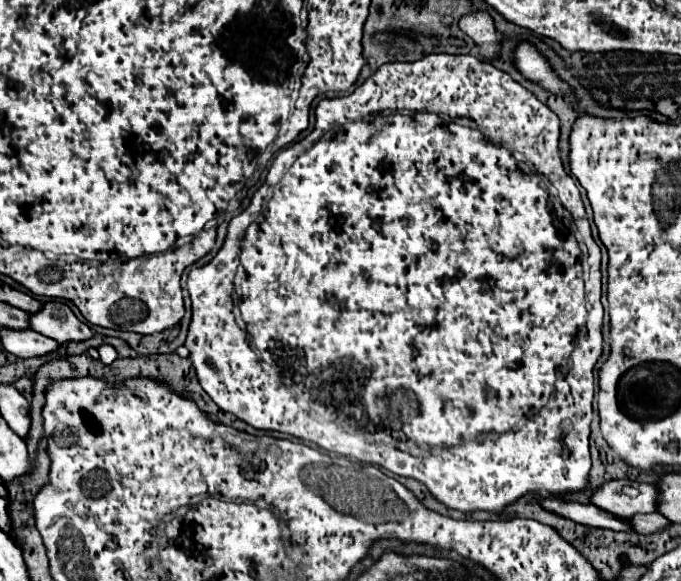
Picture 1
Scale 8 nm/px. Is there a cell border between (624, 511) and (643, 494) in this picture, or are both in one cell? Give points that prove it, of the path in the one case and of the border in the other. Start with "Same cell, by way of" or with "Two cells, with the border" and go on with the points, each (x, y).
Same cell, by way of (636, 506)

